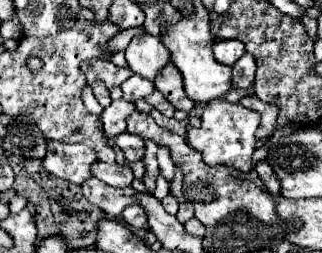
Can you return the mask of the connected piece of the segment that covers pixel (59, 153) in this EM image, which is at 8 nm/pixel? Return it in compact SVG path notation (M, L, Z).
M51 140L47 146L47 156L43 166L49 174L69 180L73 184L83 184L89 180L91 166L97 162L97 154L85 144L65 144Z

